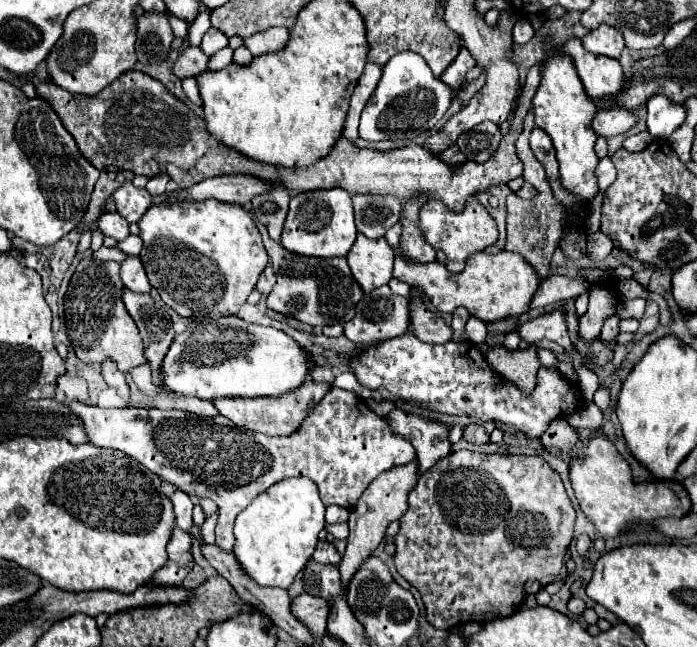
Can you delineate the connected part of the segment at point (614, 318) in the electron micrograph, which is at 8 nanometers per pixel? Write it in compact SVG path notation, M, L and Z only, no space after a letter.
M610 315L606 321L604 321L604 327L602 327L602 331L600 331L600 339L602 341L606 341L606 343L612 343L612 341L616 341L616 337L618 337L618 323L620 323L620 319L618 319L618 315Z

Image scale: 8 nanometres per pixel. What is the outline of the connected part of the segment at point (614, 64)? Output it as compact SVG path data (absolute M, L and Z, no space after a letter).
M568 39L562 47L562 53L566 53L574 61L574 67L588 97L604 99L624 87L624 73L620 63L612 57L588 53L582 47L580 39Z

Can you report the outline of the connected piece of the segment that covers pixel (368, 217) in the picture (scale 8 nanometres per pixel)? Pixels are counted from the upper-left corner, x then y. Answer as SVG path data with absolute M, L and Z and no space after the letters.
M354 195L356 227L368 239L380 239L392 225L398 223L402 203L394 195Z

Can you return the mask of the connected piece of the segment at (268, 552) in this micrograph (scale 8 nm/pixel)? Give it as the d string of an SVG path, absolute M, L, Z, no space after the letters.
M306 477L280 481L272 485L268 493L256 497L252 505L238 515L234 525L234 555L258 585L288 589L294 581L294 575L300 573L310 561L322 529L324 505L318 497L316 485Z

